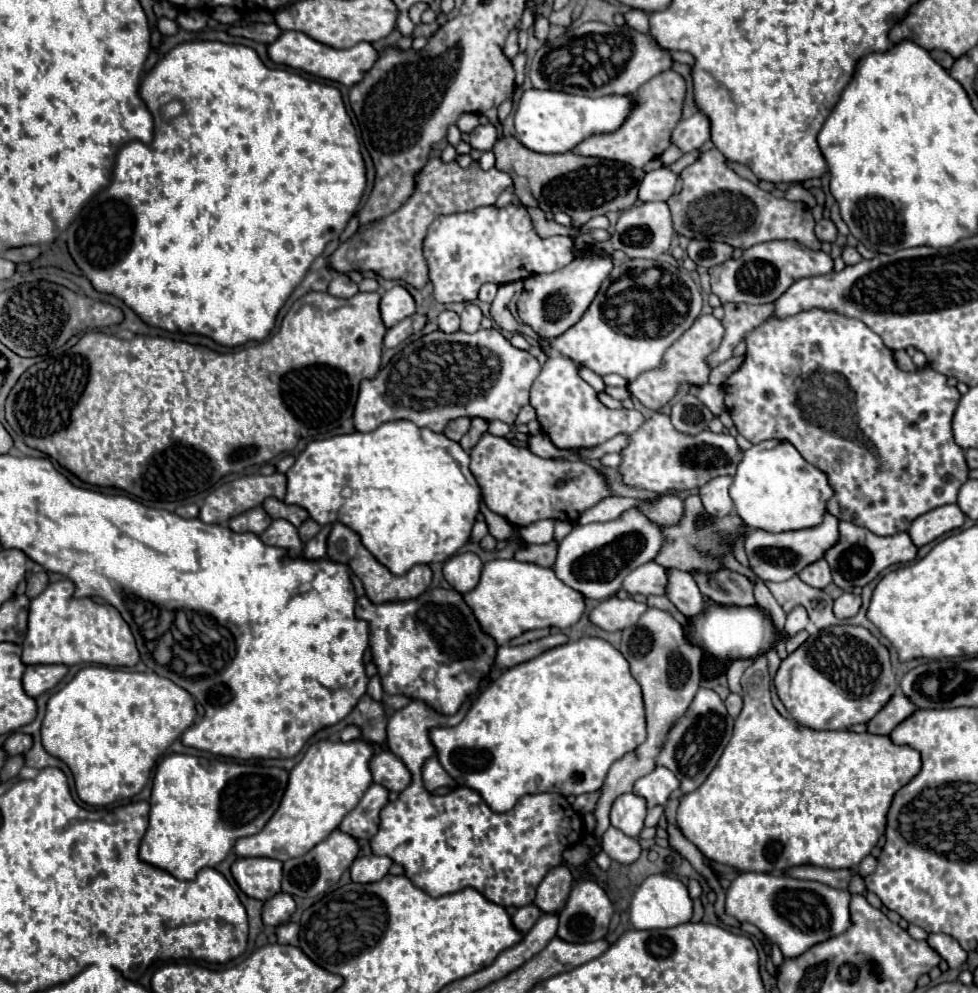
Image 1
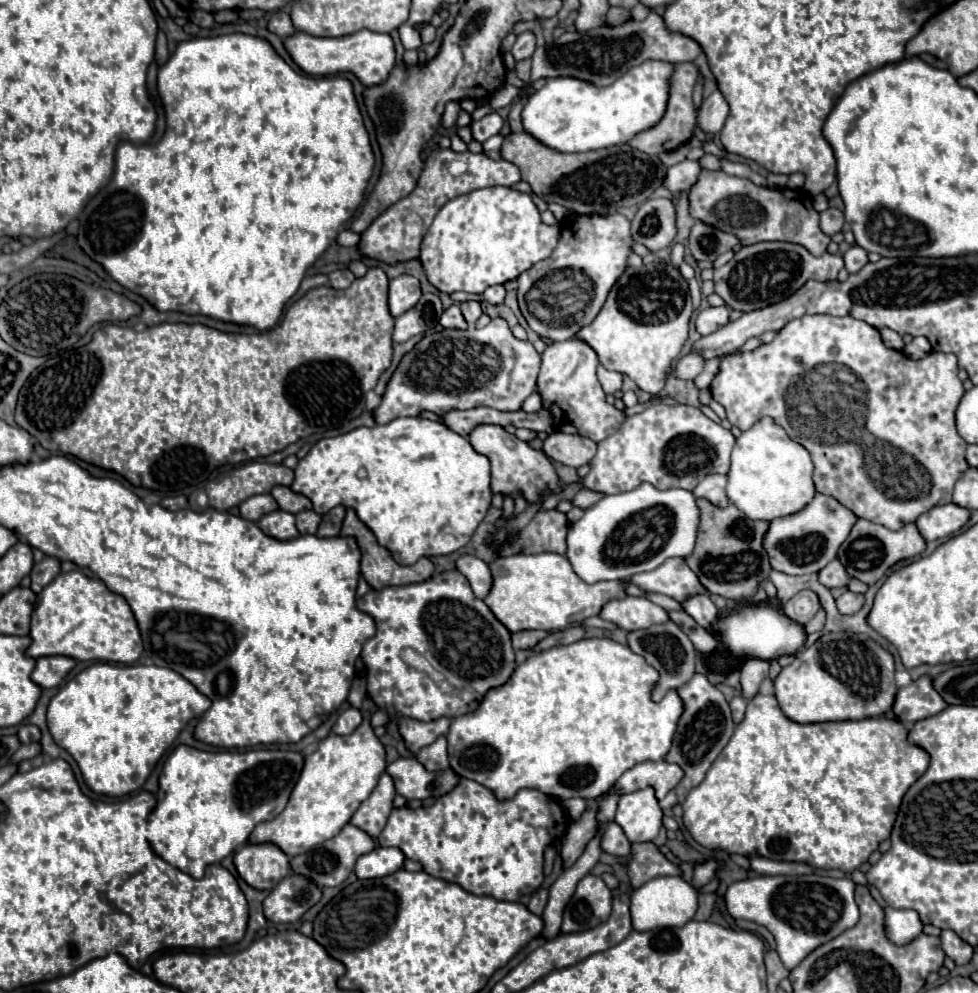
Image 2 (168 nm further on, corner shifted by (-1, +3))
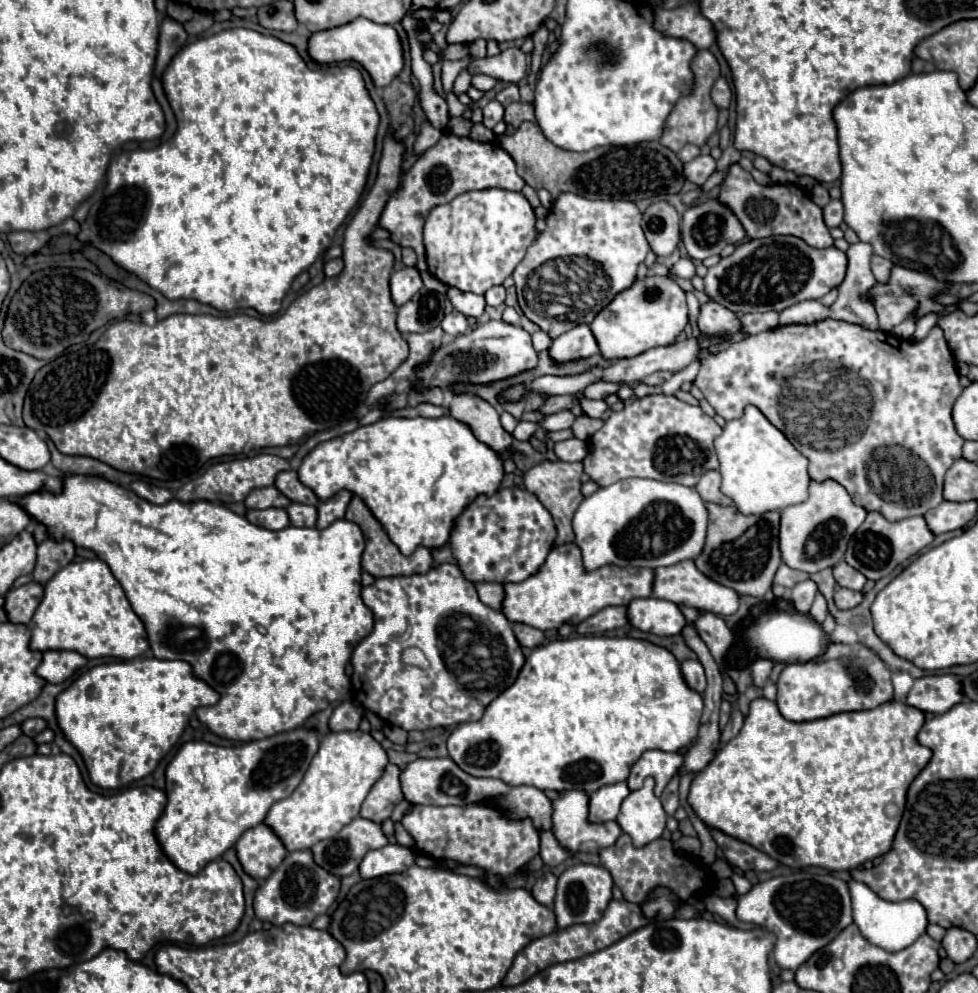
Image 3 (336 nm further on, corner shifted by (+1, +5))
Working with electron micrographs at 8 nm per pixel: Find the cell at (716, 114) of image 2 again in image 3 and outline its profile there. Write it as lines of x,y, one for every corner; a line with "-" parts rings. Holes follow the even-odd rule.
718,78
716,80
716,84
712,86
712,102
720,108
720,110
724,110
724,108
728,108
730,106
730,100
732,100
732,92
730,92
730,86
728,86
728,82
724,80
724,78

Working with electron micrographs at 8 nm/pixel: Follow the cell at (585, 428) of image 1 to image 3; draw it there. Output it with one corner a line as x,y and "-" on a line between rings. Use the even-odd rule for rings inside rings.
586,324
576,326
574,330
568,330
566,334
558,336
556,340
552,340
552,346
548,348
548,354
556,364
590,358
598,352
598,344
590,332
590,326

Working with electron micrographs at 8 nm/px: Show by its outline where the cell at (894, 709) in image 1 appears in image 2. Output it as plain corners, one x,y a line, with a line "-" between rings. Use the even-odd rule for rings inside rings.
922,676
914,680
910,686
904,686
898,690
896,702
894,702
894,714
904,724
914,724
918,720
924,720
942,712
946,706
948,704
944,702
944,698
932,686
932,678

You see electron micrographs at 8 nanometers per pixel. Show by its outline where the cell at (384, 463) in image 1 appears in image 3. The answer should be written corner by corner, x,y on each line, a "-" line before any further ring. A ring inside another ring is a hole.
452,416
442,418
382,418
370,426
360,426
344,436
320,442
310,454
304,456
298,478
304,486
314,490
320,502
330,500
338,490
350,490
362,498
370,512
378,518
388,538
400,548
402,554
410,556
418,546
440,548
450,540
458,514
478,498
478,494
494,494
504,478
500,456
476,440
470,428

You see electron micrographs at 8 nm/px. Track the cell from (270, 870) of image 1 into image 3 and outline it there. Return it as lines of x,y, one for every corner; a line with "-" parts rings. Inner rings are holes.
258,824
246,830
236,842
236,854
248,876
266,880
280,866
282,858
286,858
288,850
266,824

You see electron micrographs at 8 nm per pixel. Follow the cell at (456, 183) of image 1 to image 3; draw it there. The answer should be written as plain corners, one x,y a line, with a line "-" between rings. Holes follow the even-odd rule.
444,134
442,140
428,148
418,156
414,166
404,174
400,188
392,194
384,212
378,220
378,226
390,232
390,240
398,246
410,246
418,252
416,268
422,272
428,269
423,245
423,228
430,210
434,206
446,204
456,196
468,190
484,190
484,188
504,188
520,192
526,182
518,176
516,164
506,150
498,144
482,144
470,138
458,138
454,134

